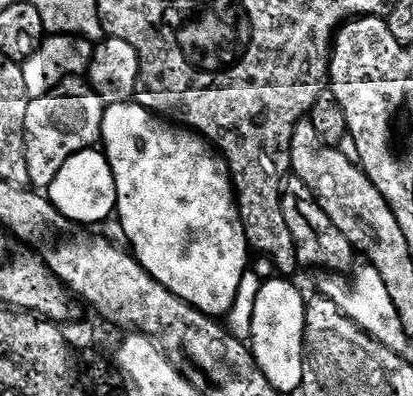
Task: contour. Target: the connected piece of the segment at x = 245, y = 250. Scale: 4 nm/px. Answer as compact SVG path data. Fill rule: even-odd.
M135 101L111 103L106 106L105 117L101 126L100 142L103 144L103 150L113 170L115 185L117 186L117 210L115 215L116 218L120 219L123 230L127 233L127 238L132 247L131 254L139 261L139 265L143 265L143 269L147 269L147 273L151 273L151 277L155 277L155 281L159 281L159 285L171 289L171 293L175 293L175 297L187 301L205 315L222 317L221 315L227 314L237 303L237 294L241 291L241 282L244 281L245 270L249 267L251 248L241 224L241 214L237 208L233 180L229 177L229 166L226 165L225 160L200 134L194 133L184 126L174 125L170 120L160 115L154 115L152 111L139 106Z

